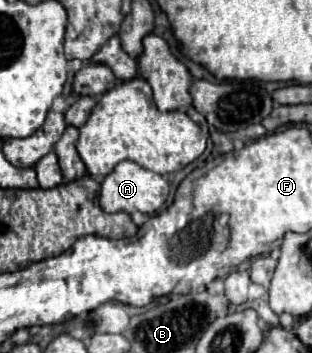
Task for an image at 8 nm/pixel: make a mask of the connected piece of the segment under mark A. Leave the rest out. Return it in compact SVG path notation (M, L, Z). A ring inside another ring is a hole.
M122 161L114 167L114 171L110 175L106 175L106 179L102 181L102 187L100 187L100 207L106 211L106 213L118 213L118 211L124 211L124 213L132 213L132 211L142 211L142 213L156 213L166 197L168 197L168 183L162 179L162 175L154 173L154 171L148 171L144 167L140 167L138 163L134 161Z

